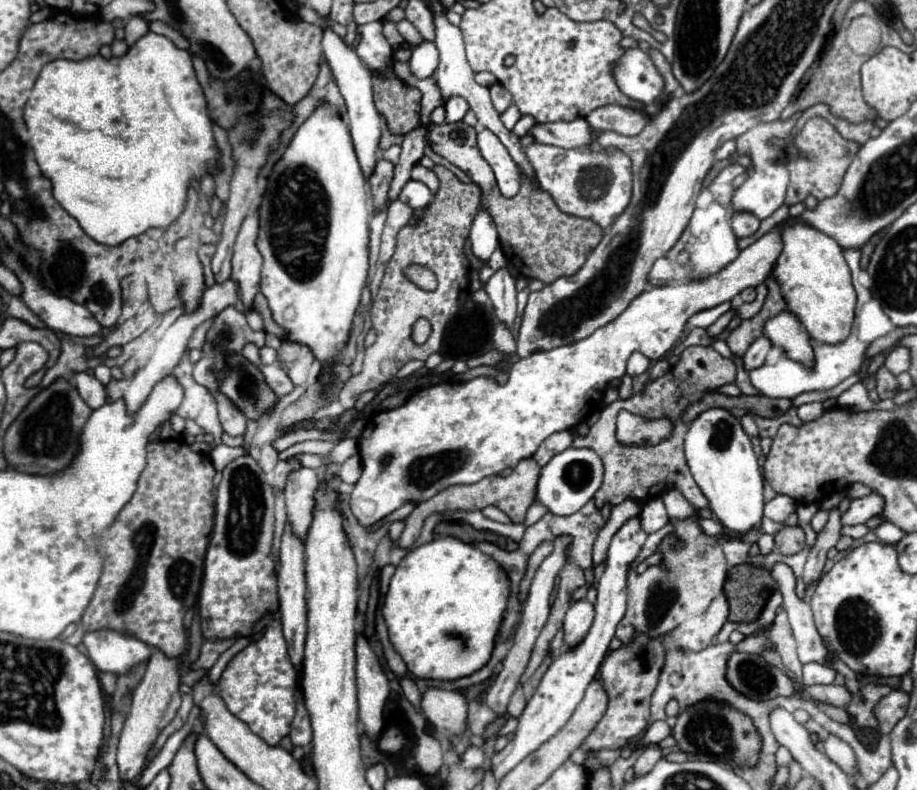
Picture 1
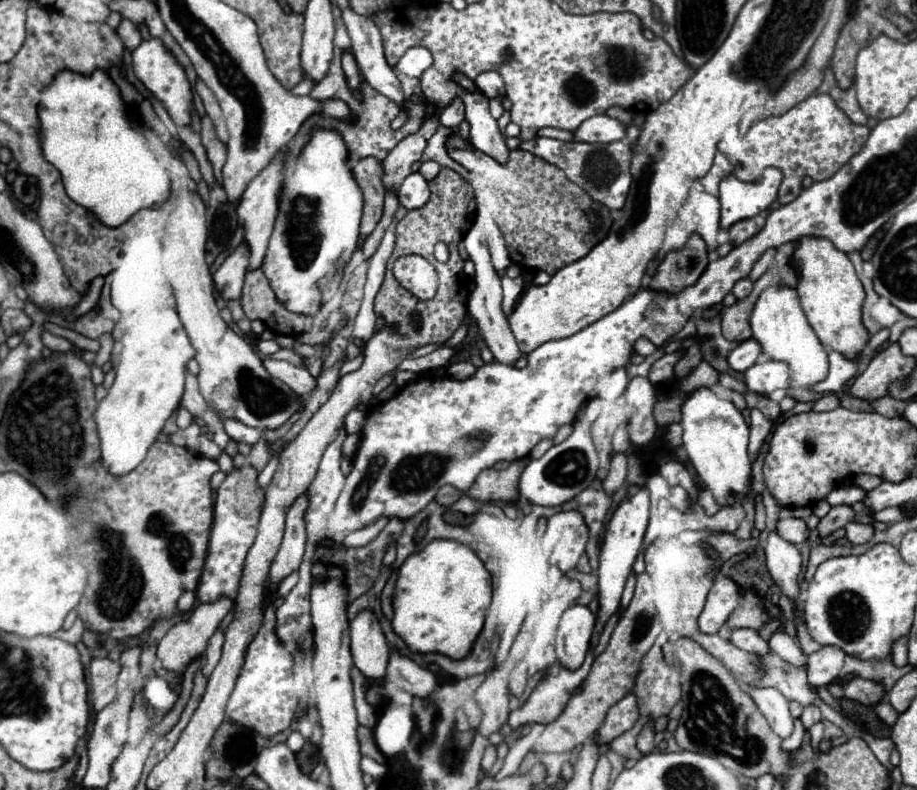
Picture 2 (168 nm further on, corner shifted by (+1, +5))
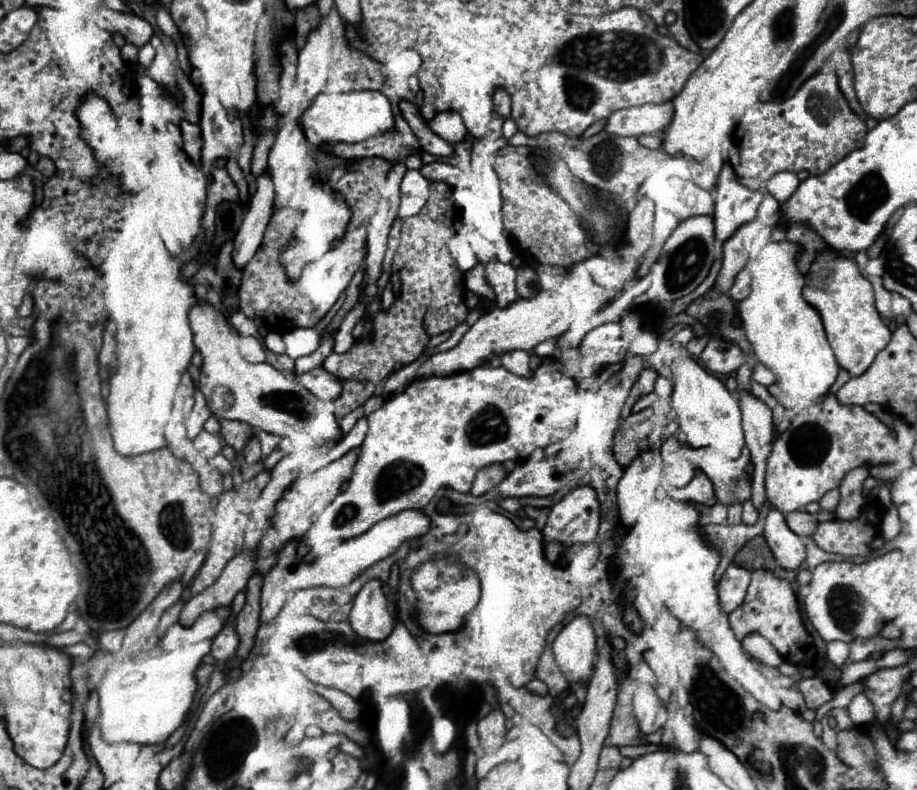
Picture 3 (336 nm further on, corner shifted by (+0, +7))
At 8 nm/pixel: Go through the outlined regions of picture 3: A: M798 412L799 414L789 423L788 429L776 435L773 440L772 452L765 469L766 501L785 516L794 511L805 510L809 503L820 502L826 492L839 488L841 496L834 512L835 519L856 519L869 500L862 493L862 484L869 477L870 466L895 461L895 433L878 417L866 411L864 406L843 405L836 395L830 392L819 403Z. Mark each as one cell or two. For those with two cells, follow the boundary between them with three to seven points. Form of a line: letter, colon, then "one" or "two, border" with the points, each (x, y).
A: two, border (869, 466), (862, 464), (852, 468), (843, 477), (838, 485), (839, 487)

